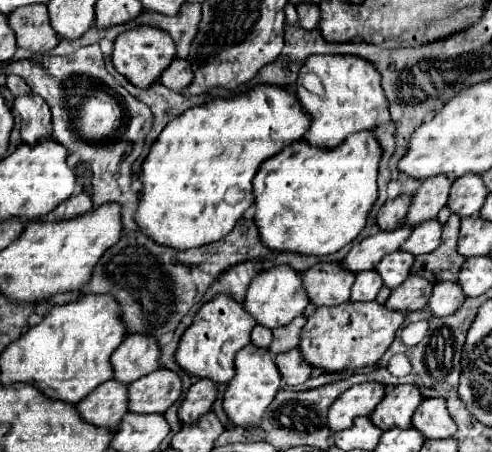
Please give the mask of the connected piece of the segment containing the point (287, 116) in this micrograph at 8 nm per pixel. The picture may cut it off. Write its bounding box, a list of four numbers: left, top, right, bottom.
[136,87,310,249]

